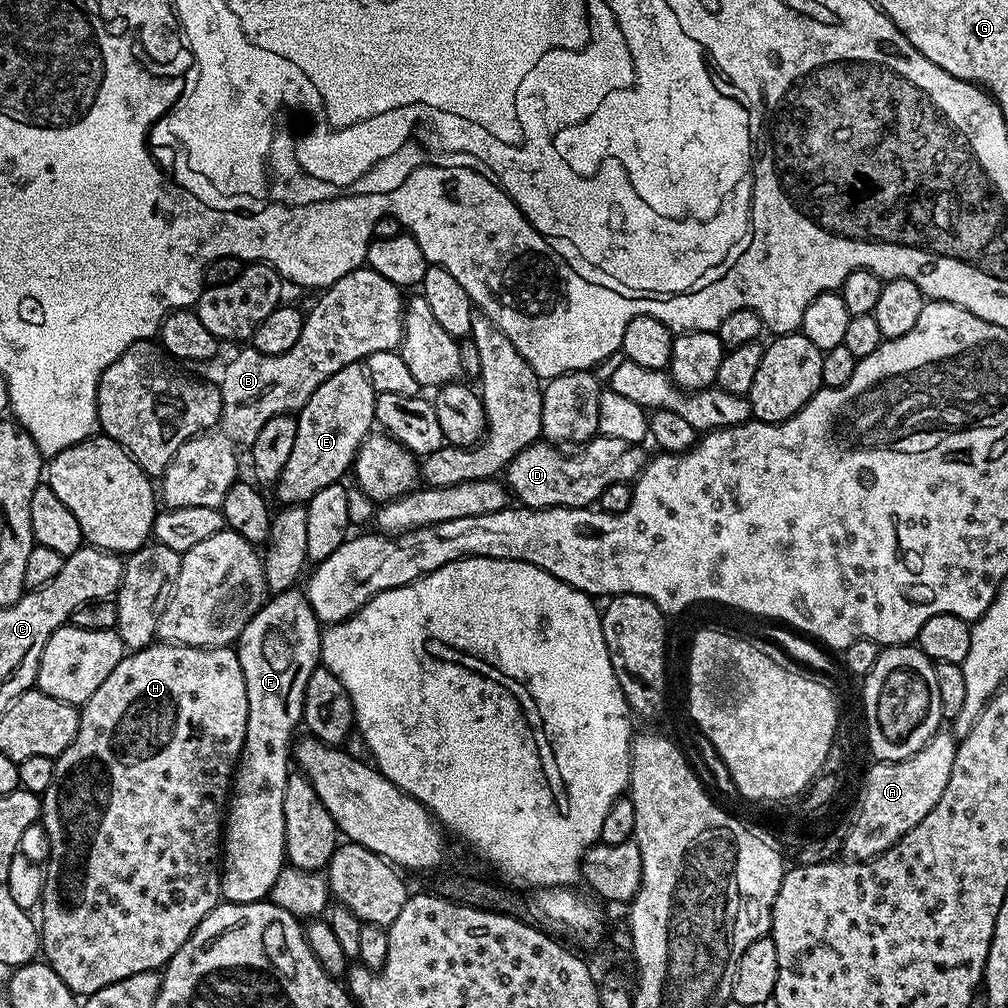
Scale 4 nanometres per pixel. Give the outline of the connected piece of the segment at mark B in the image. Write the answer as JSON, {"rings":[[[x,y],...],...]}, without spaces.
{"rings":[[[367,266],[355,268],[350,274],[338,278],[338,282],[334,282],[329,288],[325,288],[319,293],[320,301],[312,309],[307,309],[304,325],[302,326],[302,338],[298,338],[298,342],[294,342],[294,346],[290,346],[290,350],[286,350],[286,354],[267,356],[251,346],[245,347],[245,352],[238,353],[225,366],[224,377],[218,380],[220,397],[222,398],[222,414],[220,415],[219,424],[209,431],[200,433],[198,436],[190,437],[185,444],[178,446],[178,450],[174,454],[174,458],[170,458],[170,462],[166,466],[163,476],[159,477],[158,496],[162,501],[163,507],[185,508],[186,506],[210,506],[211,508],[220,508],[223,505],[226,490],[230,490],[230,486],[236,483],[238,479],[238,473],[236,471],[240,468],[240,444],[251,446],[254,438],[258,438],[258,430],[262,430],[262,426],[266,426],[266,422],[270,422],[270,418],[299,413],[302,405],[310,398],[310,394],[314,394],[314,390],[318,390],[318,386],[322,386],[322,382],[326,382],[326,378],[330,378],[330,374],[342,370],[342,366],[350,366],[351,364],[363,361],[370,354],[378,354],[382,350],[397,351],[400,346],[400,339],[404,337],[404,305],[406,303],[405,297],[400,297],[400,294],[402,294],[402,288],[400,286],[388,281],[382,274],[376,273],[374,269]]]}

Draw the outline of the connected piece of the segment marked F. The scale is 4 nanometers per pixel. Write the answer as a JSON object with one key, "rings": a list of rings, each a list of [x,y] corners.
{"rings":[[[293,586],[265,599],[263,606],[254,614],[254,618],[250,618],[250,622],[246,622],[246,626],[240,631],[238,651],[242,678],[246,678],[248,721],[246,738],[234,773],[230,799],[226,805],[226,819],[222,825],[220,895],[230,904],[254,904],[263,901],[274,886],[279,872],[286,866],[282,794],[286,790],[286,782],[290,775],[290,755],[294,750],[296,727],[299,729],[304,719],[306,682],[321,663],[322,625],[316,619],[307,595],[298,589],[299,587]]]}

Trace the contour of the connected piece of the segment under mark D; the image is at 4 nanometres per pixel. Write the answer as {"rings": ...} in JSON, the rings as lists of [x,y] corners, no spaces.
{"rings":[[[595,435],[567,456],[567,451],[547,442],[535,442],[523,449],[506,467],[507,487],[525,508],[587,508],[600,499],[602,490],[614,482],[635,481],[646,463],[645,449],[622,438]]]}

